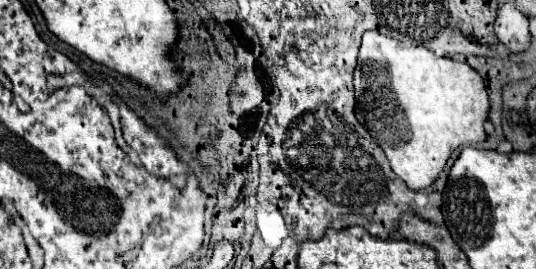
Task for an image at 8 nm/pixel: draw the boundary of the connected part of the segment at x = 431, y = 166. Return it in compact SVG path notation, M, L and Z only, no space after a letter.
M364 32L358 54L358 68L354 72L354 88L358 122L366 126L376 144L386 152L394 174L400 176L410 190L418 192L428 188L444 170L456 148L486 140L484 122L490 110L488 92L480 74L468 64L440 58L420 46L406 46L378 32Z

